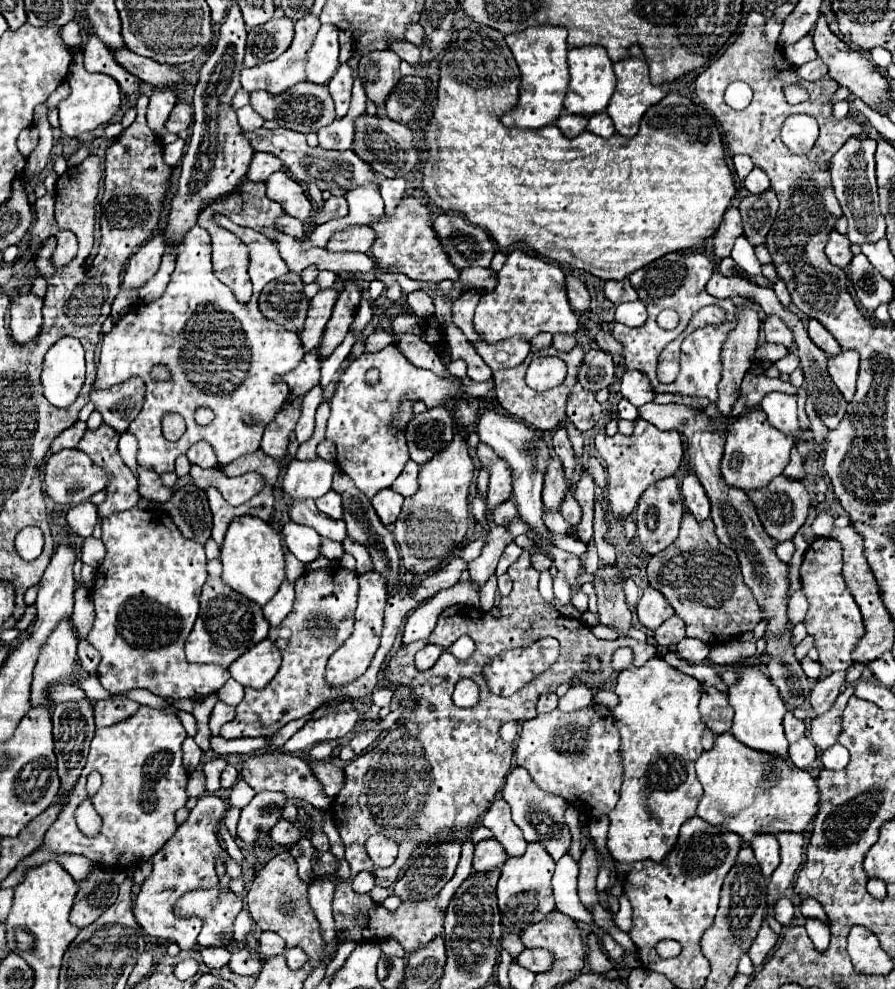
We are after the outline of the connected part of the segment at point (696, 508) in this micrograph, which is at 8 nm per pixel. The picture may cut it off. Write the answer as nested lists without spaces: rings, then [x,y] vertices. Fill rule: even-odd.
[[[693,473],[683,477],[681,495],[683,495],[685,507],[695,515],[695,519],[699,523],[709,517],[709,499],[707,499],[707,495],[703,491],[703,485],[699,483],[699,479]]]

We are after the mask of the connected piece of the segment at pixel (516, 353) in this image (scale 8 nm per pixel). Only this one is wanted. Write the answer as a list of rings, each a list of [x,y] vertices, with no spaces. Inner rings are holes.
[[[511,337],[507,341],[495,343],[495,345],[489,345],[489,343],[477,339],[477,341],[473,341],[473,345],[475,345],[475,351],[483,357],[483,361],[491,367],[493,373],[521,365],[531,351],[531,349],[527,349],[529,341],[525,341],[521,337]]]

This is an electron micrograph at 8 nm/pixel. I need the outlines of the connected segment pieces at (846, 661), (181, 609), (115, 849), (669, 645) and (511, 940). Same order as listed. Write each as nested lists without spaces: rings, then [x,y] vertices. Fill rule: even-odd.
[[[831,537],[815,539],[801,563],[801,583],[809,599],[805,625],[809,635],[815,637],[819,663],[832,672],[846,671],[853,665],[853,647],[857,647],[857,641],[861,641],[861,635],[865,631],[860,609],[843,581],[842,567],[842,548]]]
[[[139,507],[113,513],[111,517],[103,519],[101,539],[107,555],[95,573],[95,585],[91,589],[95,621],[87,635],[87,641],[101,653],[101,663],[97,667],[101,685],[109,693],[127,693],[141,687],[163,699],[185,697],[199,701],[201,697],[217,693],[229,679],[227,673],[217,665],[191,665],[185,661],[183,653],[183,643],[199,613],[199,595],[207,579],[207,557],[203,545],[185,539],[165,511]]]
[[[143,705],[137,715],[131,715],[131,719],[97,729],[87,755],[87,765],[61,815],[49,827],[43,849],[53,851],[57,857],[83,855],[89,861],[115,871],[125,871],[133,863],[151,859],[177,831],[175,811],[189,801],[185,791],[189,775],[181,761],[181,743],[185,737],[187,733],[175,713],[163,713],[147,705]],[[91,771],[99,771],[103,777],[101,789],[91,797],[93,807],[103,819],[101,833],[93,839],[77,829],[73,817],[77,805],[87,799],[85,779]]]
[[[673,615],[669,617],[657,631],[655,631],[655,641],[659,647],[663,649],[673,649],[675,643],[679,643],[681,639],[685,639],[685,623]]]
[[[505,933],[503,939],[501,939],[501,947],[503,947],[513,959],[517,959],[517,955],[525,949],[525,945],[523,945],[523,941],[521,941],[521,937],[519,937],[517,933]]]

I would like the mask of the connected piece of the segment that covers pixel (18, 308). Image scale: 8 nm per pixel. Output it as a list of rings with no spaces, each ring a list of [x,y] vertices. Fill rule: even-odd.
[[[23,293],[11,303],[9,329],[17,345],[27,345],[39,335],[41,323],[43,323],[41,305],[43,305],[43,299],[35,297],[33,293]]]

